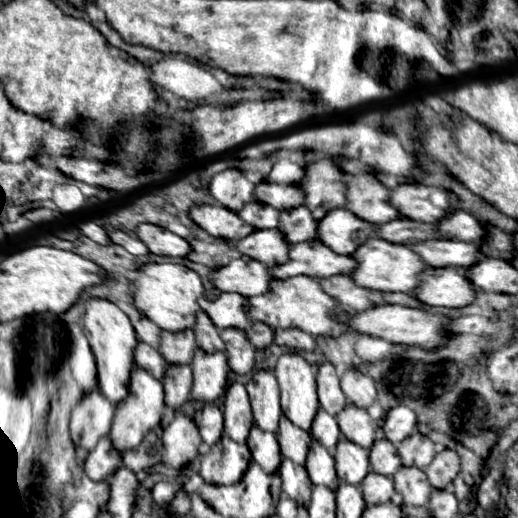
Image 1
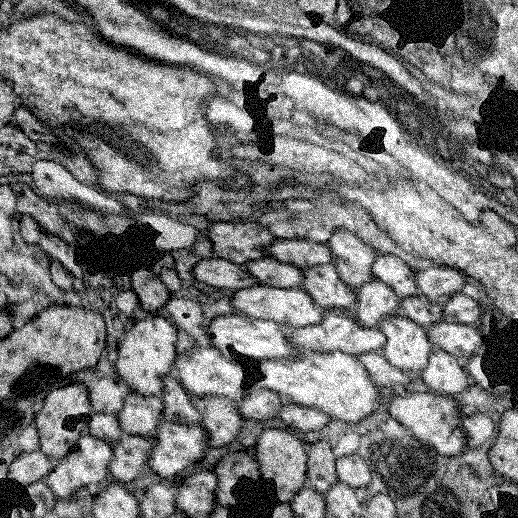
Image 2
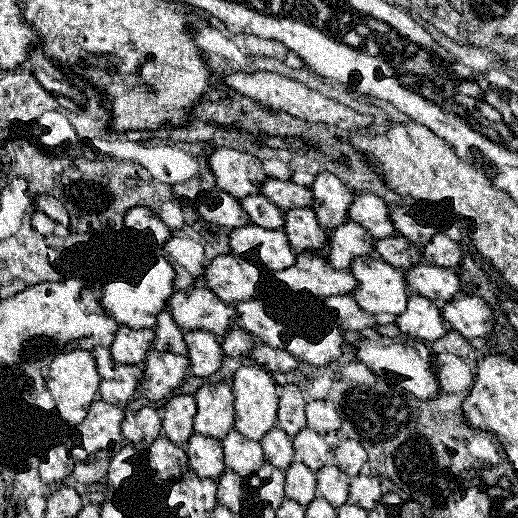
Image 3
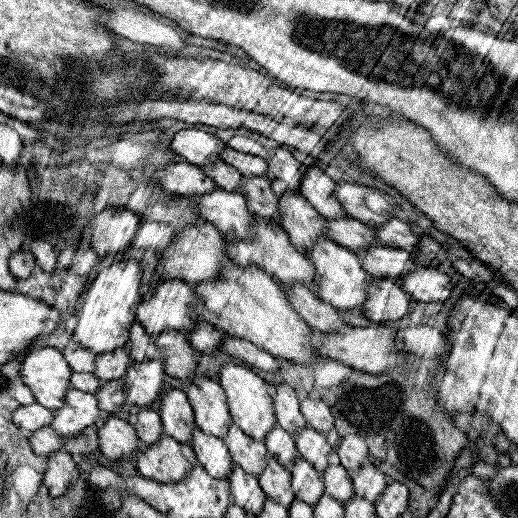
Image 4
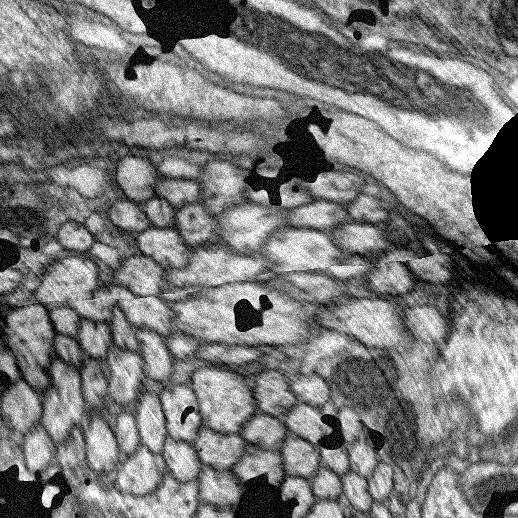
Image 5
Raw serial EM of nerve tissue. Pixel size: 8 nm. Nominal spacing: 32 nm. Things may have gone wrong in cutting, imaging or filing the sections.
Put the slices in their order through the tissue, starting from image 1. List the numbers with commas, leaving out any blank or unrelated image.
1, 4, 5, 3, 2

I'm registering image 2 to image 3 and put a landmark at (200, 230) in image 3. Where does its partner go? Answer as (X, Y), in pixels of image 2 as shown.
(194, 291)

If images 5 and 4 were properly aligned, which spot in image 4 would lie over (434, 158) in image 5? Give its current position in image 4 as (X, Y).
(482, 183)

